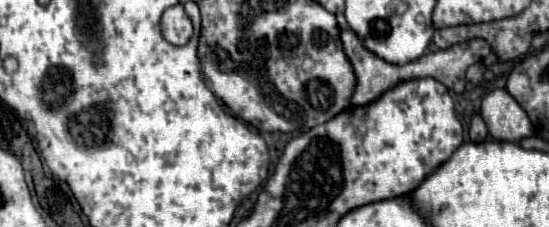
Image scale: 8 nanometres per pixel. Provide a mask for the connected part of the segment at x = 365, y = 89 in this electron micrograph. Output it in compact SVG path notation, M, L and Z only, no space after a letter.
M342 31L340 39L358 77L352 105L368 105L400 83L400 65L392 65L368 51L352 31Z

